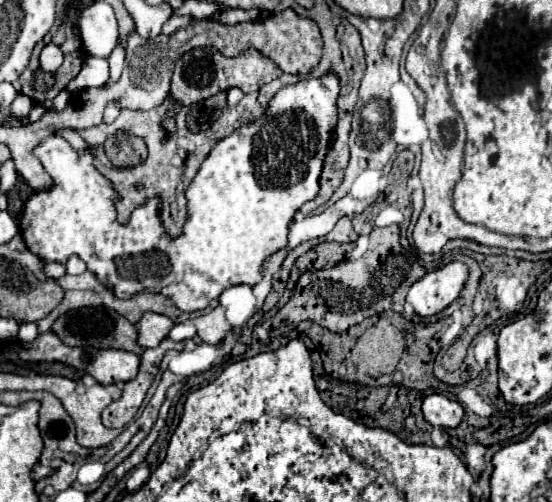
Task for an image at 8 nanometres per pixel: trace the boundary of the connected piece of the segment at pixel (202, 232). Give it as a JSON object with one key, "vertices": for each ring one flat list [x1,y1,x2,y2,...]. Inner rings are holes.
{"vertices":[[332,71,316,79,302,79,294,85,282,87,272,97,262,117,220,139,204,159,194,181,186,189,188,217,182,225,182,233,178,239,168,237,160,225,158,197,138,207,132,213,128,225,120,225,116,221,114,207,118,195,110,187,108,179,94,167,94,149,88,147,84,151,76,151,60,135,46,137,40,145,34,147,32,153,40,159,42,167,52,177,52,187,38,191,24,201,20,219,22,241,28,251,32,251,46,263,66,263,70,255,78,255,88,265,88,271,92,271,104,285,112,287,114,295,120,299,150,291,170,297,180,311,202,311,212,299,218,299,220,293,232,285,260,283,264,261,278,249,286,247,288,227,294,213,306,201,312,201,318,195,326,151,336,139,338,93,340,79],[252,149,258,149,258,181]]}

